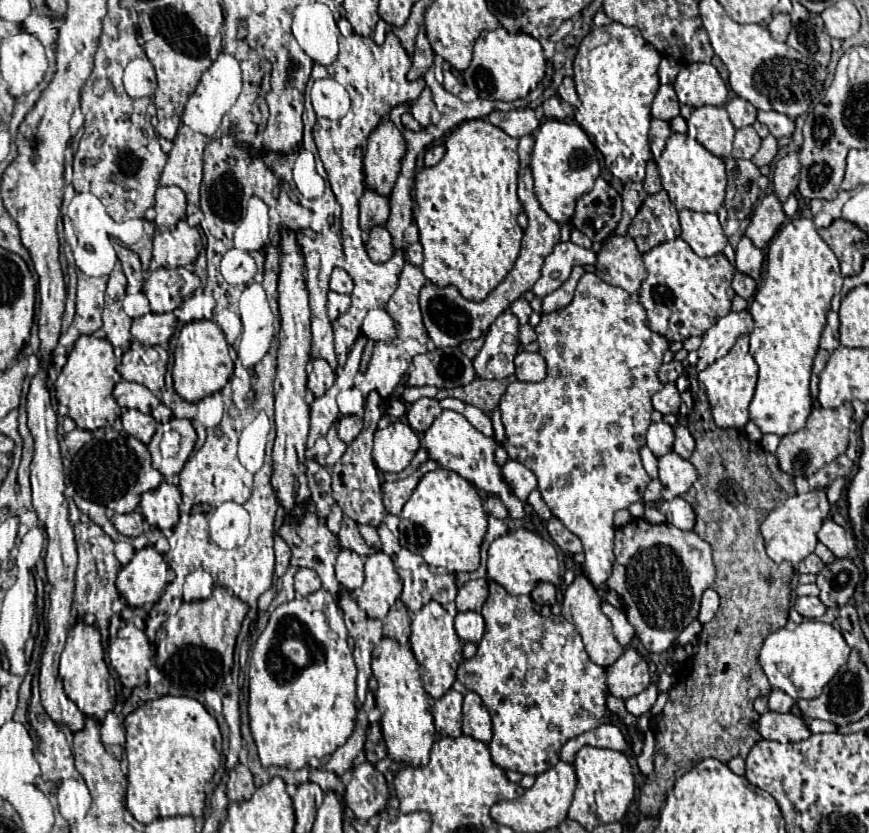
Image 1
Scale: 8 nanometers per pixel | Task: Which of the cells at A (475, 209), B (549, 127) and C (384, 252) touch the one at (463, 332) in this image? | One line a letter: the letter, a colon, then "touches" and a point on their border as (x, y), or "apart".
A: touches (492, 289)
B: touches (533, 185)
C: apart

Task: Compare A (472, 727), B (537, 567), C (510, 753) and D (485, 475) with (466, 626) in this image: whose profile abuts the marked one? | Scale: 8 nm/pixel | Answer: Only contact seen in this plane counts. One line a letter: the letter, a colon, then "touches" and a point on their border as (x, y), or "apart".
A: apart
B: apart
C: touches (484, 626)
D: apart

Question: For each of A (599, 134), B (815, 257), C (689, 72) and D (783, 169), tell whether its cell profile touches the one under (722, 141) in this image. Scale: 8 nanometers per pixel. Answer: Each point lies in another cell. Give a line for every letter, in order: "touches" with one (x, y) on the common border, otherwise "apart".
A: apart
B: apart
C: touches (708, 104)
D: apart

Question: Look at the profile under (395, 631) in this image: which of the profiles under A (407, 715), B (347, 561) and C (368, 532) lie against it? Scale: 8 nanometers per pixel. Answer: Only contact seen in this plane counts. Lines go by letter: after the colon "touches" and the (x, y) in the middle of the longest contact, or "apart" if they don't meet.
A: touches (396, 640)
B: apart
C: apart

